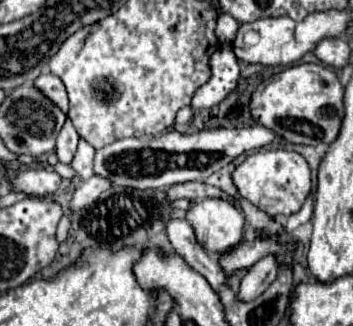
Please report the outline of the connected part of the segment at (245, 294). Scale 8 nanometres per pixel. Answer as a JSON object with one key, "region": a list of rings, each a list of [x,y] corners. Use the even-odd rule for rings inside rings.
{"region":[[[267,254],[267,258],[261,258],[255,266],[251,266],[247,276],[241,280],[239,298],[249,302],[259,294],[263,294],[277,278],[277,270],[279,270],[279,262],[275,262],[273,254]]]}

